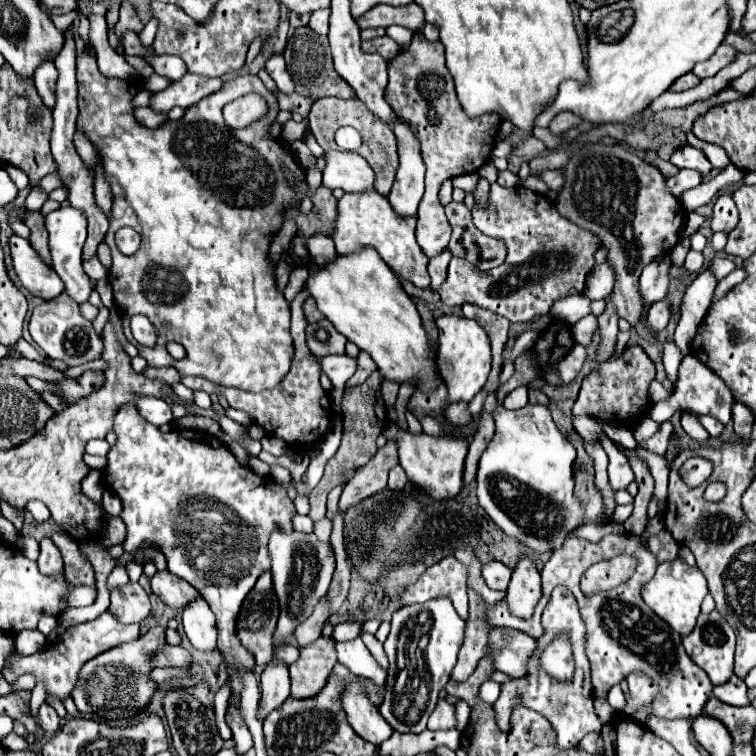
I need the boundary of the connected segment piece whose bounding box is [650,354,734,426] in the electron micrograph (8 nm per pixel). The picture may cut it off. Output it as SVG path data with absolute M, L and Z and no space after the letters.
M688 354L682 364L680 364L680 372L678 372L678 382L676 382L676 388L674 392L654 404L654 408L650 410L650 418L658 424L666 422L674 412L678 410L690 410L690 412L696 412L696 414L708 414L708 416L714 416L720 424L728 424L732 420L732 404L734 404L734 398L732 398L732 392L728 390L726 382L722 378L716 378L716 374L712 374L712 370L708 370L696 356L692 358L692 354Z

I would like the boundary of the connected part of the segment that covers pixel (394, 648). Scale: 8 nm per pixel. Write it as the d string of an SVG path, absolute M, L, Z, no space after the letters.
M436 598L424 604L402 606L392 616L392 630L384 642L390 660L386 694L380 714L394 730L426 730L438 692L450 680L456 656L464 638L464 620L454 610L450 598Z

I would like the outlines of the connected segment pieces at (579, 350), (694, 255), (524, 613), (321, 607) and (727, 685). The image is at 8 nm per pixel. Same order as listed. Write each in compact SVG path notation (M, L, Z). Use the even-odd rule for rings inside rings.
M574 344L572 350L570 350L564 358L560 358L558 364L556 364L556 372L558 372L560 380L562 380L564 384L572 382L572 380L576 378L576 374L580 372L584 360L586 360L586 350L584 350L584 346Z
M690 250L688 256L686 256L686 264L684 264L684 268L690 270L690 272L694 272L694 270L700 270L702 264L704 264L704 256L702 256L702 252Z
M522 556L514 568L512 582L506 592L506 600L510 604L512 614L516 614L520 618L530 618L540 596L542 596L540 570L536 568L532 558Z
M326 596L320 600L320 604L316 604L312 616L304 624L298 626L294 636L298 638L300 646L308 646L310 642L314 642L320 636L324 620L328 620L328 602L326 602Z
M732 676L728 682L724 682L724 686L714 686L712 694L730 706L748 706L750 700L748 700L746 690L748 688L744 680L740 680L738 676Z

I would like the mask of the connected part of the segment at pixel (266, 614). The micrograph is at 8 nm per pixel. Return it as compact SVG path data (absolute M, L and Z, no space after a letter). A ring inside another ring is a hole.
M264 572L242 604L238 618L238 638L256 658L258 666L266 666L272 654L272 634L278 620L278 600L272 590L272 576Z

